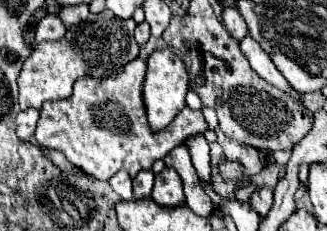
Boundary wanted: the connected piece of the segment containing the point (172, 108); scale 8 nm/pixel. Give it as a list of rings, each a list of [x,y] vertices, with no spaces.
[[[170,48],[152,52],[146,64],[148,64],[148,72],[146,72],[146,80],[144,80],[146,112],[148,112],[150,126],[152,126],[154,130],[162,130],[162,128],[166,128],[166,126],[176,118],[176,114],[186,106],[188,72],[186,72],[186,64],[182,62],[182,58],[180,58],[178,54],[174,54]]]

